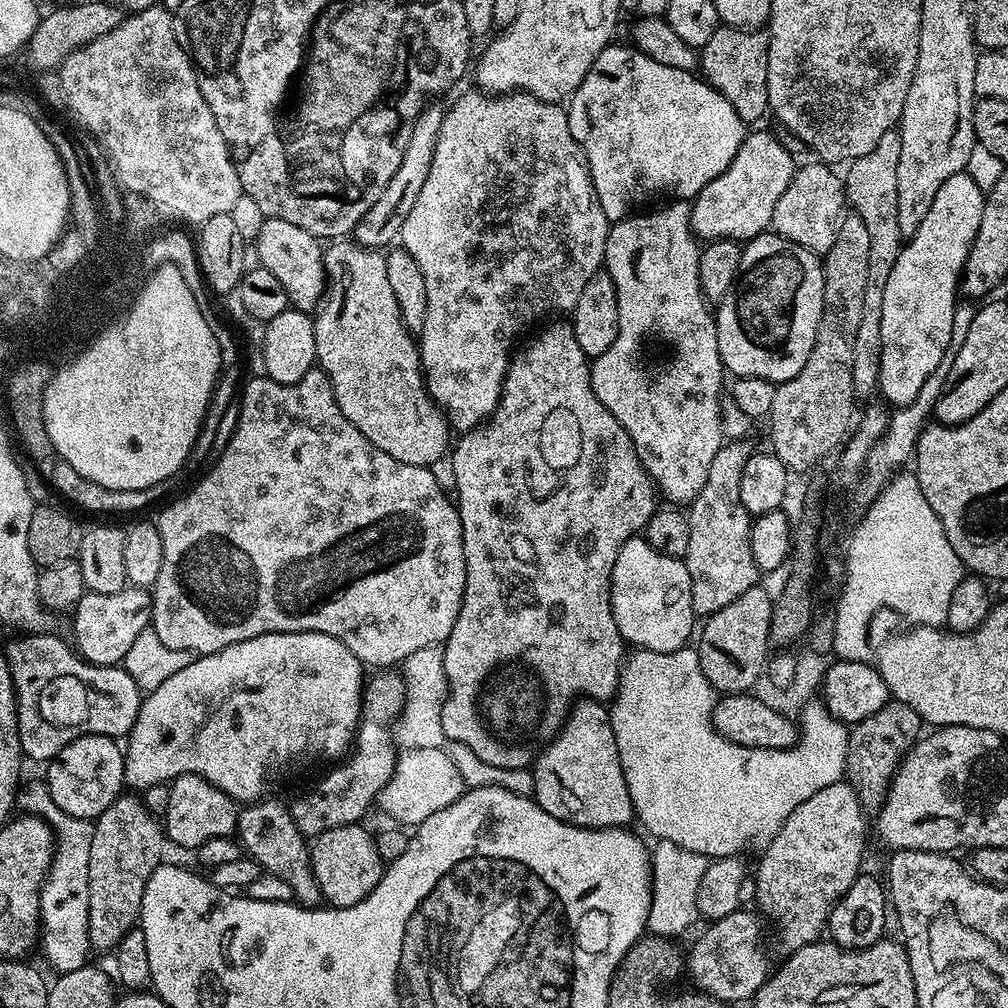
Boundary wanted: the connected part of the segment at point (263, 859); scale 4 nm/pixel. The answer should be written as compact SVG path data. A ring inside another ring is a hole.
M261 798L245 803L236 817L235 835L243 851L260 864L264 872L274 874L286 882L292 891L292 900L303 908L315 908L321 903L320 887L314 878L309 841L298 830L296 820L287 803Z

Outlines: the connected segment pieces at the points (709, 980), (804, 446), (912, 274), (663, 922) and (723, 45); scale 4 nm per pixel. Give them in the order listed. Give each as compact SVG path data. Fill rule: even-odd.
M737 910L726 914L726 918L711 921L707 925L708 929L693 942L692 949L686 952L686 972L692 975L696 983L693 985L716 1000L751 1001L770 975L768 956L764 953L761 917L755 911L744 911Z
M849 211L841 216L840 225L836 228L836 237L834 238L834 246L830 246L828 253L822 257L822 267L824 269L824 305L822 306L822 318L818 322L818 334L814 338L814 350L810 350L810 358L806 358L806 366L802 366L802 370L798 370L798 374L794 374L794 378L783 380L781 384L776 385L776 393L774 394L774 406L770 406L770 414L766 418L768 424L768 436L772 439L770 451L773 456L777 456L779 460L788 467L789 473L808 472L823 456L828 456L832 451L835 453L837 449L845 443L846 437L849 435L850 429L854 424L854 412L852 410L855 404L854 392L854 338L858 335L858 325L862 322L862 302L866 296L866 273L870 266L870 233L867 232L862 218L858 218L858 214Z
M966 170L950 174L950 178L942 182L938 194L934 194L934 202L930 210L926 210L926 218L922 218L918 230L914 230L914 234L903 241L898 258L894 258L886 290L882 290L882 354L878 385L879 395L884 395L883 399L889 405L902 408L914 402L921 387L925 386L926 379L936 376L935 372L939 370L940 363L942 368L953 347L958 303L956 292L958 296L964 263L982 222L985 195L978 182L974 182L974 178L970 178Z
M656 840L650 848L652 861L652 898L647 916L647 931L656 936L674 938L699 919L697 910L698 886L706 874L709 857L682 850L674 842Z
M721 26L714 30L710 42L698 52L698 68L709 86L718 90L734 106L734 114L752 126L755 120L769 115L766 94L766 58L768 57L768 33L750 28Z

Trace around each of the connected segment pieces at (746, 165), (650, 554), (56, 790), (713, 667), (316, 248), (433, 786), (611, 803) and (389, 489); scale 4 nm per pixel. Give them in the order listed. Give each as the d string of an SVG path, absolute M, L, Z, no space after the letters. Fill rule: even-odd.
M749 131L738 154L714 182L710 182L691 201L692 230L701 241L734 240L747 242L769 231L774 206L794 178L798 164L792 161L783 142L768 132Z
M643 535L631 536L618 554L612 571L612 613L622 638L633 649L645 648L658 654L685 647L693 639L692 623L698 620L692 609L690 574L683 560L658 554Z
M90 734L74 738L57 756L47 761L46 783L54 806L74 818L95 822L125 791L124 748L113 737Z
M757 586L746 590L746 594L734 598L734 602L730 602L730 606L722 606L722 610L718 610L713 616L707 617L703 621L704 629L699 629L698 640L700 636L700 644L695 645L696 653L700 659L702 666L702 674L706 674L706 678L710 682L710 686L715 688L720 694L744 694L756 684L756 679L760 675L765 675L766 665L770 660L770 641L768 634L770 632L770 622L772 621L772 601L773 593L767 592L764 586Z
M270 216L265 219L262 230L258 230L254 243L260 259L259 267L270 270L270 274L278 278L282 290L286 290L289 305L299 312L315 313L326 291L324 248L321 241L306 234L306 230L293 226L291 222L282 222L282 218Z
M443 747L432 749L405 748L397 755L394 774L378 797L378 808L393 816L400 826L419 826L438 810L450 806L466 791L462 774Z
M587 698L577 699L576 703L572 705L572 709L568 711L568 718L564 721L563 728L560 729L558 735L549 744L544 745L540 749L534 763L531 765L530 771L533 776L532 796L536 803L542 806L542 810L546 810L546 814L554 814L554 818L558 818L562 822L573 824L579 828L622 828L633 823L634 813L632 803L630 802L630 790L626 790L626 778L622 774L622 762L618 758L618 744L614 742L612 714L601 701L589 700Z
M318 366L311 368L301 380L293 384L274 382L266 375L257 374L245 388L243 385L242 391L238 396L238 408L239 404L240 417L236 420L236 429L233 430L232 437L229 438L228 445L224 448L224 453L217 458L216 465L201 478L200 485L193 492L186 493L181 500L176 500L173 504L165 503L163 505L165 508L161 510L160 517L158 517L160 534L162 536L162 570L158 573L156 583L150 589L152 594L152 622L150 627L154 630L154 634L158 634L158 638L165 646L170 646L174 650L190 650L193 654L205 656L211 652L222 650L226 646L234 646L238 642L246 642L250 638L258 638L267 632L321 632L322 634L330 634L334 638L338 638L338 642L345 644L360 659L361 664L372 670L388 670L393 666L400 666L416 650L422 650L423 647L443 645L444 641L448 639L450 630L454 630L454 622L458 618L458 610L460 609L462 594L466 586L466 562L464 561L459 511L455 503L450 499L449 493L447 496L440 489L440 484L436 481L435 474L432 473L435 471L431 467L419 468L418 466L410 466L406 462L398 462L394 458L390 458L390 454L386 454L386 450L378 450L378 446L374 446L374 442L366 439L362 434L362 430L355 428L346 418L346 414L342 414L342 410L338 410L338 402L334 398L334 390L330 386L326 374Z

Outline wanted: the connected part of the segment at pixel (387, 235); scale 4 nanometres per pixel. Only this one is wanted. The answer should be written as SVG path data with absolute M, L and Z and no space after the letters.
M429 102L418 114L406 142L402 166L398 166L398 174L390 178L390 186L382 190L382 198L378 198L378 202L374 202L374 206L370 206L370 210L366 210L366 214L358 222L354 233L355 243L363 248L384 250L399 237L402 222L406 222L406 214L410 214L414 202L418 202L422 182L426 182L426 174L430 174L430 162L434 160L434 146L438 140L438 130L442 128L445 111L443 103L440 105L440 102Z

